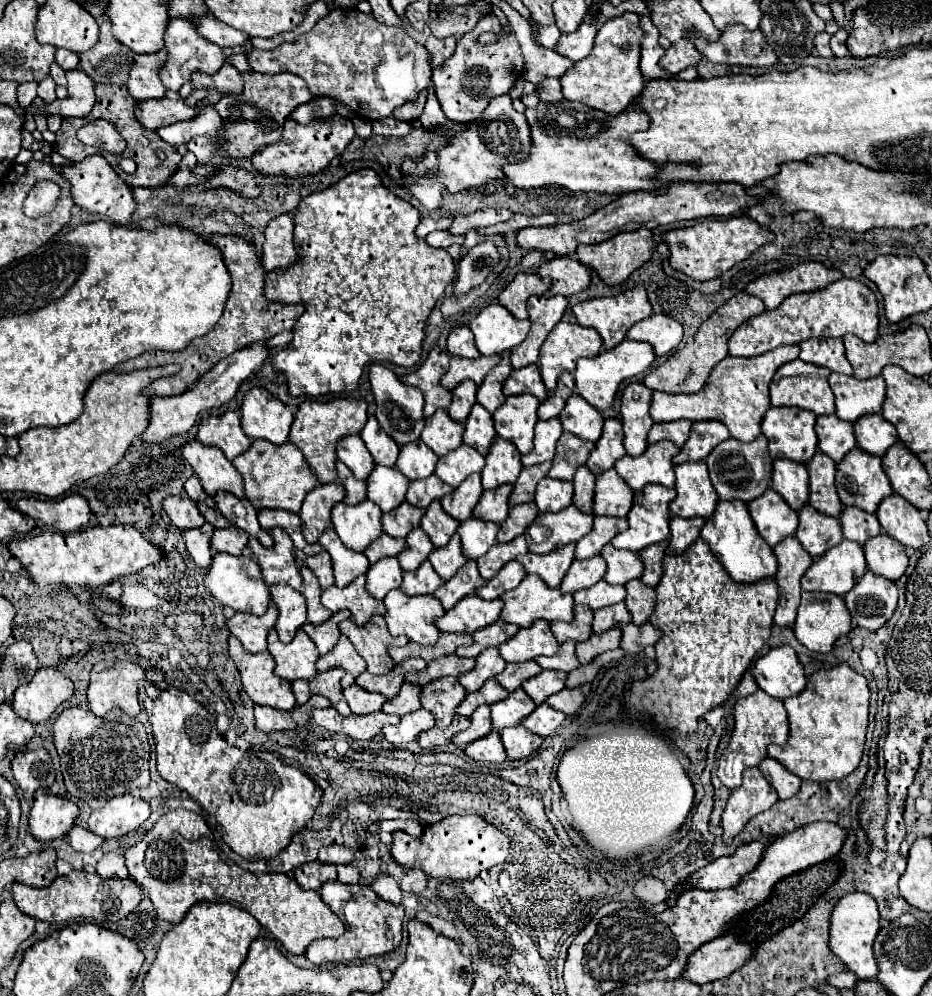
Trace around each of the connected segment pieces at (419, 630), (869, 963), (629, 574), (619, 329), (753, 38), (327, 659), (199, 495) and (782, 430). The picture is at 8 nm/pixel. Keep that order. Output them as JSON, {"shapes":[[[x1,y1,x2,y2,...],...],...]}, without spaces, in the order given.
{"shapes":[[[392,590,384,598,386,626,392,636,408,636,412,642,430,646,436,644,440,630,434,626,434,618,444,614,440,600,434,596,408,596,400,590]],[[850,892,840,898,830,918,830,950,860,978,870,980,878,974,878,962,874,956,874,938,880,930,878,904,870,894]],[[606,544,602,548,600,556,608,564,604,580,610,584,626,584,628,580,640,578,640,574,642,574,644,566,640,562,640,556,630,550,618,550,612,544]],[[636,286,632,290,626,290,618,296,608,296,608,298,594,298,594,300,586,300,586,302,580,302,572,308,576,320,580,326,588,326,588,328,594,328,600,336,602,336,602,342,604,342,604,348,610,350,614,346,618,346,624,338,626,338,626,332,630,326,634,326,636,322,648,318,652,314,652,308,650,308,650,302,648,302,648,296,646,296,646,290,642,286]],[[734,24,734,28,726,28,726,32,722,32,718,42,704,42,696,38,690,40,710,62,716,64,762,68,772,68,778,64,778,56,766,42,766,36,760,28,750,32,748,28]],[[340,636,338,644,328,654,320,656,318,662,316,662,316,670,318,672,326,672,330,668,342,668,346,672,344,678,340,680,340,684,342,684,342,688,348,688,348,686,354,684,356,676,366,670,366,662,356,652,352,642,346,636]],[[192,476,192,478,188,478,188,480,186,480,184,490,186,490,186,494,188,494,188,496,190,496,194,502,202,502,202,500,206,498,206,492,202,490,200,480,198,480,196,476]],[[770,408,762,420,772,458,788,458,806,464,818,450,814,432,816,414,802,408]]]}

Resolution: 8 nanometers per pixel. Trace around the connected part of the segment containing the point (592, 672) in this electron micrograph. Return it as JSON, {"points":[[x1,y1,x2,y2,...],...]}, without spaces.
{"points":[[616,648,616,650,610,650,610,652,604,652,600,656,596,656,592,662,572,670,566,678,566,688,574,688,574,686,582,686,586,682,592,682,594,676,598,674,598,670,608,664,608,662,614,662,614,660,620,660,624,656,624,650,622,648]]}

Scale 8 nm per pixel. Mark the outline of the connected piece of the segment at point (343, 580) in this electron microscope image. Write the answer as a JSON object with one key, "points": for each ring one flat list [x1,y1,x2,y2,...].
{"points":[[328,528,320,536,318,542,332,556,332,568,334,568,336,586,346,586,356,576,360,576,360,574,364,574,368,570,370,562,366,560,366,556,362,552,352,552,350,548,346,548,342,544,342,540,338,540,338,534,332,528]]}

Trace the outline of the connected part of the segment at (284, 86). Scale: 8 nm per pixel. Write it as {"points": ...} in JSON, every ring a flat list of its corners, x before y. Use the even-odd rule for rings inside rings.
{"points":[[242,72,242,80,244,80,244,92,238,96,222,96,222,100,214,106,218,110,218,114,222,116,226,130,222,132,222,136,218,138,210,138,210,136,200,136,188,142,188,150,196,154,198,164,206,164,210,162,212,156,220,154,220,156,234,156,234,158,246,158,252,156,260,146,272,144,280,138,280,132,274,130,274,122,276,124,284,124,286,116,302,102,310,100,312,94,306,86,306,82,300,76,294,76,290,72,286,74,260,74,260,72],[222,140,228,142,226,150,220,146]]}

